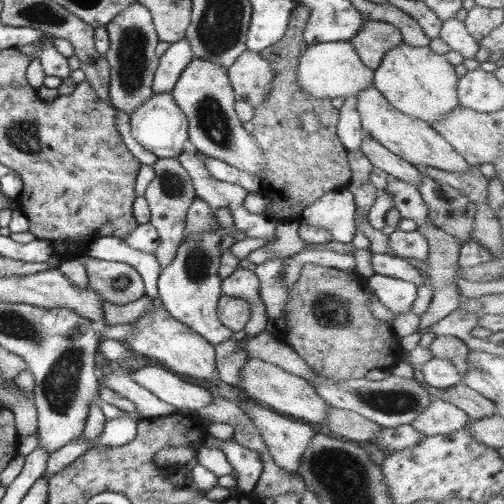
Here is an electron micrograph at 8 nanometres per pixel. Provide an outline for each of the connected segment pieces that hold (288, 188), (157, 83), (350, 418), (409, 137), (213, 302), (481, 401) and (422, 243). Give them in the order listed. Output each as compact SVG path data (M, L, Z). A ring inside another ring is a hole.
M298 3L288 21L284 36L273 45L259 53L271 62L273 81L267 99L253 109L249 122L242 123L242 128L254 137L265 154L266 166L260 176L262 191L272 205L268 216L276 221L285 219L297 222L302 219L302 212L326 193L345 191L351 182L351 168L347 159L348 151L338 138L337 126L339 110L329 98L314 98L298 84L298 63L308 45L303 37L311 8ZM314 112L320 128L309 134L303 130L300 115Z
M184 38L170 43L170 47L159 57L152 90L154 93L172 92L178 77L192 60L193 52L190 43Z
M333 408L328 410L327 419L321 423L322 425L328 426L328 430L340 434L344 440L348 441L370 441L385 427L380 426L376 422L372 422L367 418L364 418L361 414L354 413L345 409Z
M373 84L356 93L355 97L363 131L368 131L371 138L382 143L396 156L412 165L429 166L448 172L465 173L469 169L470 164L430 124L394 108Z
M206 231L188 235L177 248L174 260L161 270L155 296L163 303L167 313L176 321L192 328L212 345L232 339L234 332L223 326L218 318L217 306L222 295L219 277L222 231Z
M462 382L450 387L450 389L434 389L430 386L428 393L436 399L454 404L454 406L460 408L460 410L471 417L472 420L488 418L497 414L495 404L492 401Z
M398 228L388 236L388 247L395 256L427 261L428 239L417 230L406 232Z

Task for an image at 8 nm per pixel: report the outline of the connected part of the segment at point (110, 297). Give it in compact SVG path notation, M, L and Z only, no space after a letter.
M78 254L85 266L89 284L103 300L115 305L134 302L149 293L137 270L125 262L112 262Z

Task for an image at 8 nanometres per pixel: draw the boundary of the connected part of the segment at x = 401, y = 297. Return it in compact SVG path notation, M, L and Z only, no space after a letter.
M375 273L368 278L367 283L377 299L386 308L389 308L394 317L411 310L411 306L417 297L417 286L413 282Z

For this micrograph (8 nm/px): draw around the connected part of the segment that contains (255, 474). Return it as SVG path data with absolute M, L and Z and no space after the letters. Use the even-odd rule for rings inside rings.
M211 434L205 438L203 447L224 451L228 463L234 468L233 473L236 473L236 492L249 493L255 489L264 466L257 450L244 448L233 438L220 440Z

